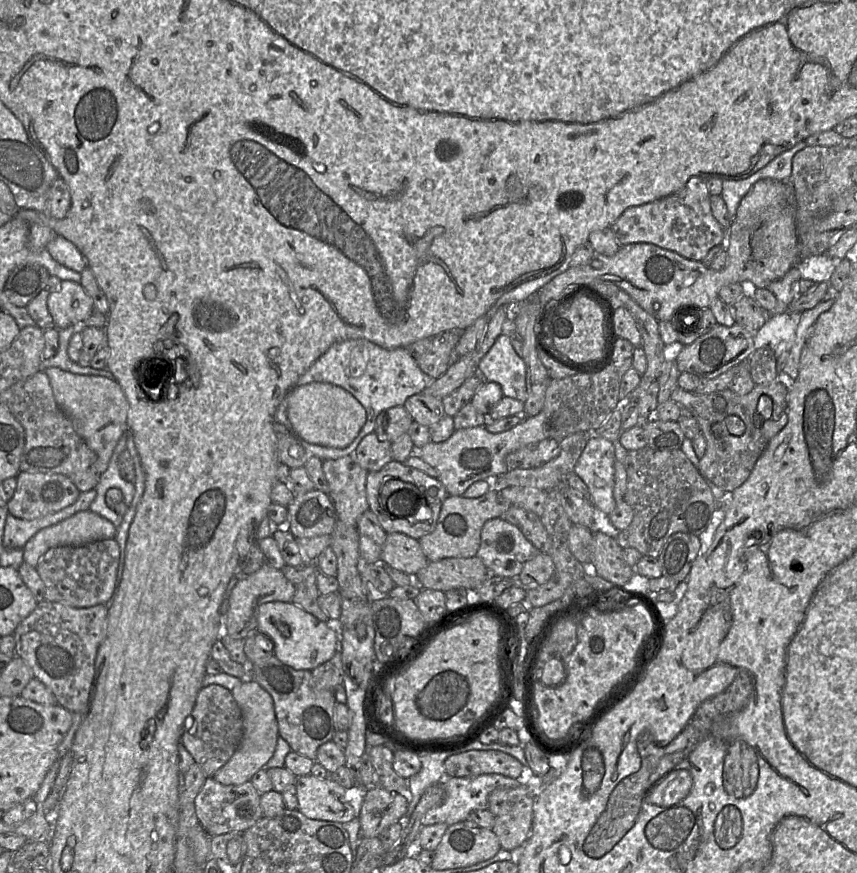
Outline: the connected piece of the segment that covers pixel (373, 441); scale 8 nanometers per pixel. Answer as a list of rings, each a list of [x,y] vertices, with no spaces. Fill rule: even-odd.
[[[373,431],[367,434],[354,452],[356,461],[367,471],[378,471],[393,460],[391,442],[381,441]]]

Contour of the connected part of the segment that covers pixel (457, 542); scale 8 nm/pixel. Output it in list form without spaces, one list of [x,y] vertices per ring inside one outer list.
[[[508,486],[501,490],[491,488],[477,498],[448,496],[441,506],[434,531],[418,541],[429,562],[437,562],[445,558],[474,557],[480,546],[481,530],[485,522],[493,518],[501,518],[511,506],[521,507],[540,517],[544,511],[545,502],[546,491],[518,486]]]

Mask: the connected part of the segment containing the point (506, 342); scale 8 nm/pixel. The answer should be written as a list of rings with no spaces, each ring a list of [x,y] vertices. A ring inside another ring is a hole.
[[[501,334],[478,364],[486,382],[501,386],[503,396],[525,402],[526,364],[514,350],[507,334]]]

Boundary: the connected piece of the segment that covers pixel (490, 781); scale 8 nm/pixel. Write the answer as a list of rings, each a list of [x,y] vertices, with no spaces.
[[[525,767],[525,775],[519,778],[510,778],[500,774],[483,774],[476,777],[445,777],[441,783],[446,792],[446,799],[440,806],[431,808],[425,813],[422,819],[422,826],[437,823],[453,825],[467,820],[471,812],[488,809],[488,796],[498,787],[527,784],[536,791],[536,796],[544,788],[543,776],[533,774],[529,767]]]

